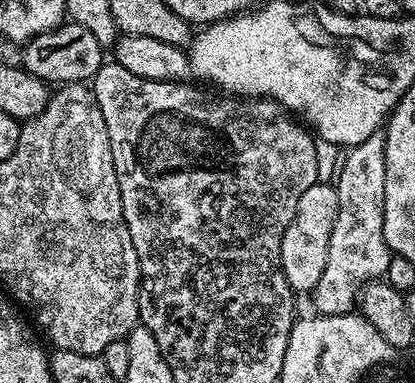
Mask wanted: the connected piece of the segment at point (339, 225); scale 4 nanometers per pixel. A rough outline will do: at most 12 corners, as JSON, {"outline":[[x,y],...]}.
{"outline":[[385,139],[350,146],[334,182],[316,314],[386,278]]}

